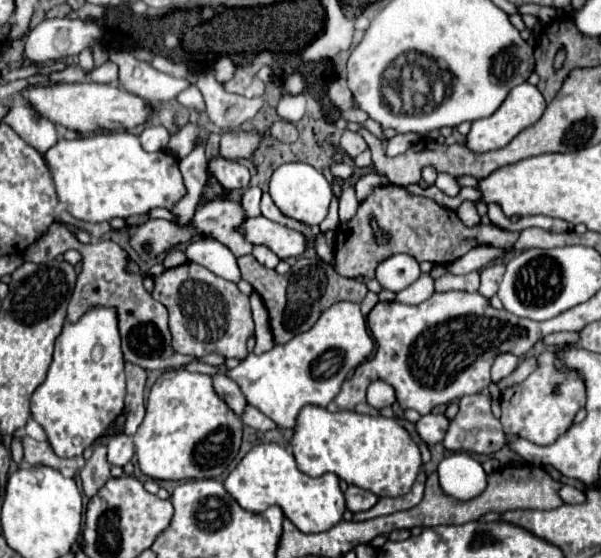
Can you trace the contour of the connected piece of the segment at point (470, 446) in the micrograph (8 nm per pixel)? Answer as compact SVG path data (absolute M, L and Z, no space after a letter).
M481 393L461 397L459 413L455 415L455 419L451 421L451 425L447 429L447 435L443 439L443 447L449 451L467 451L467 453L487 455L487 453L499 451L505 445L507 445L507 441L505 441L501 421L491 415L491 397L481 395Z

